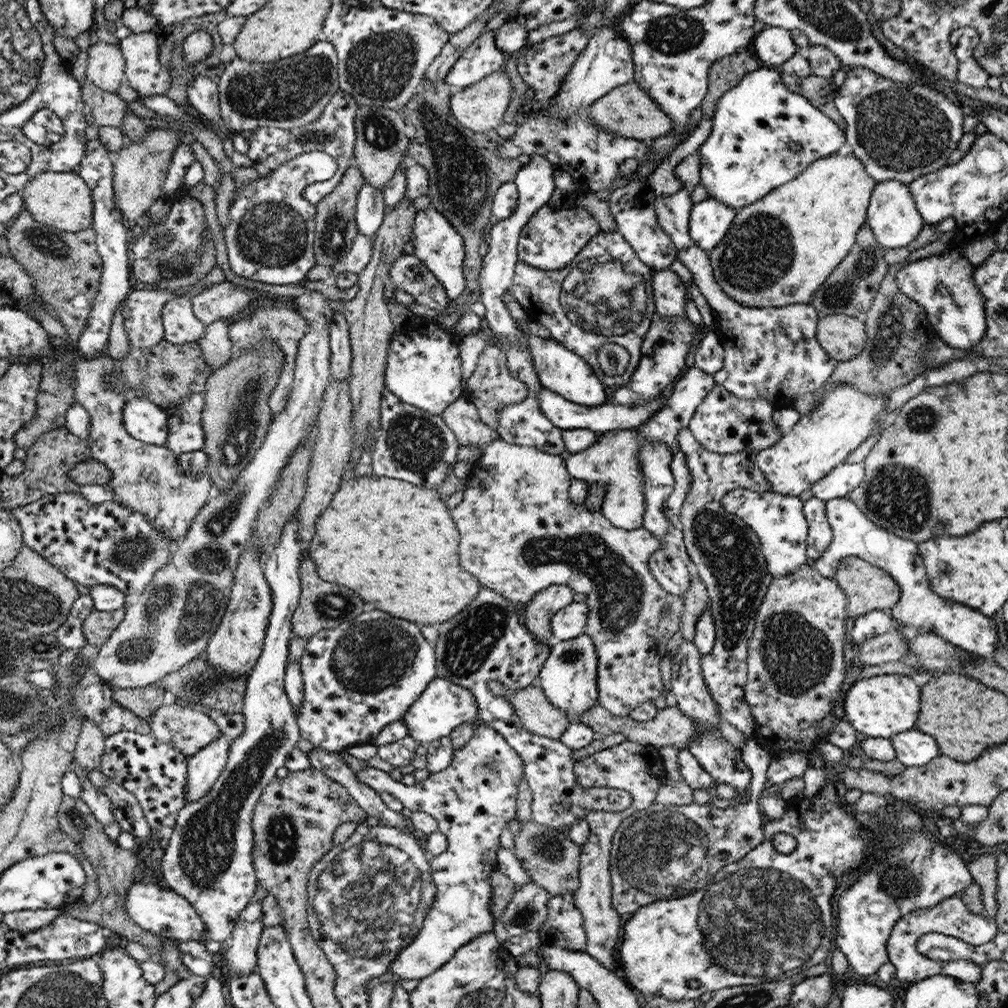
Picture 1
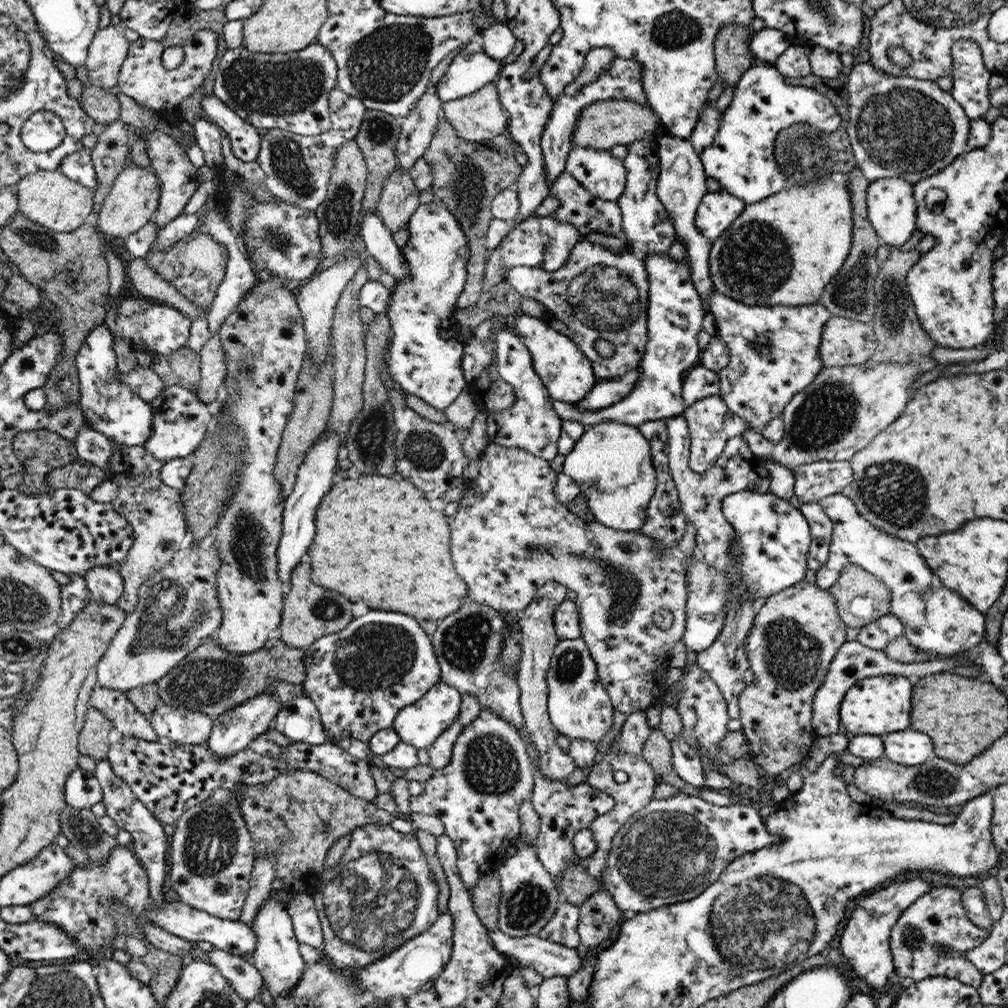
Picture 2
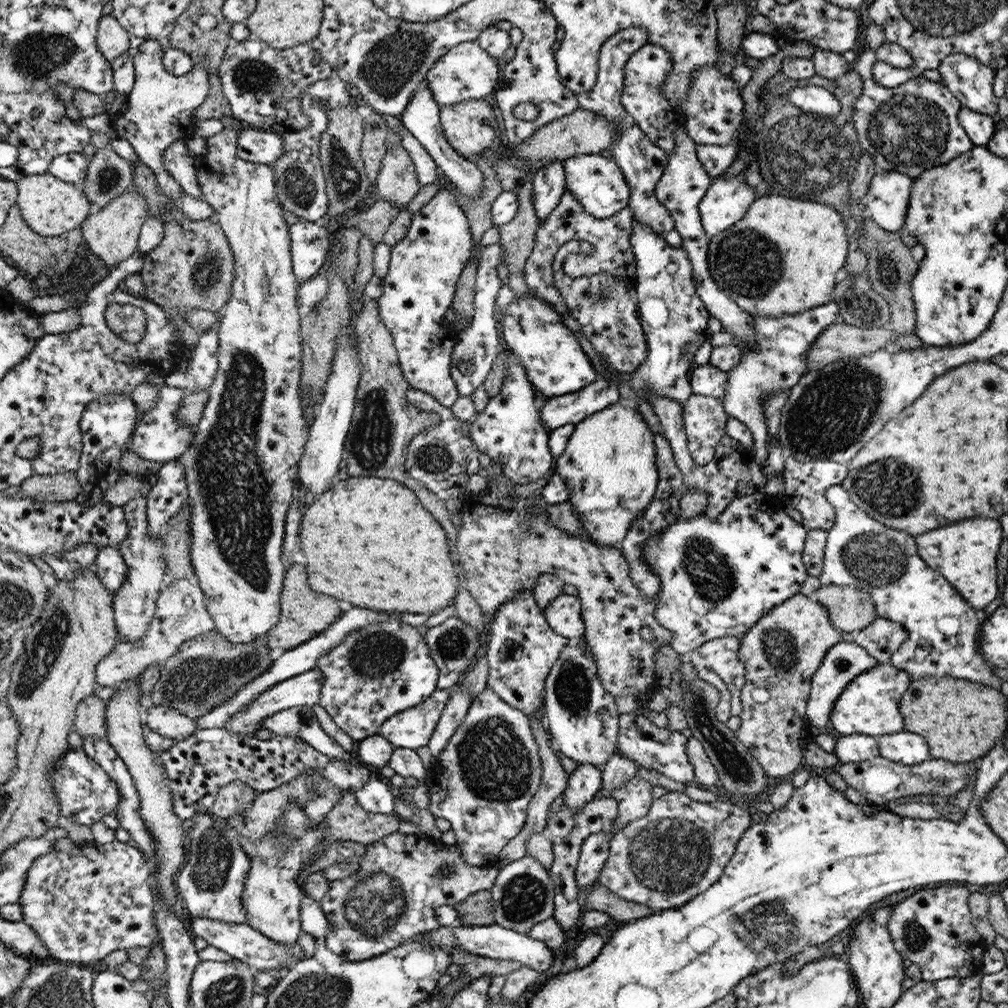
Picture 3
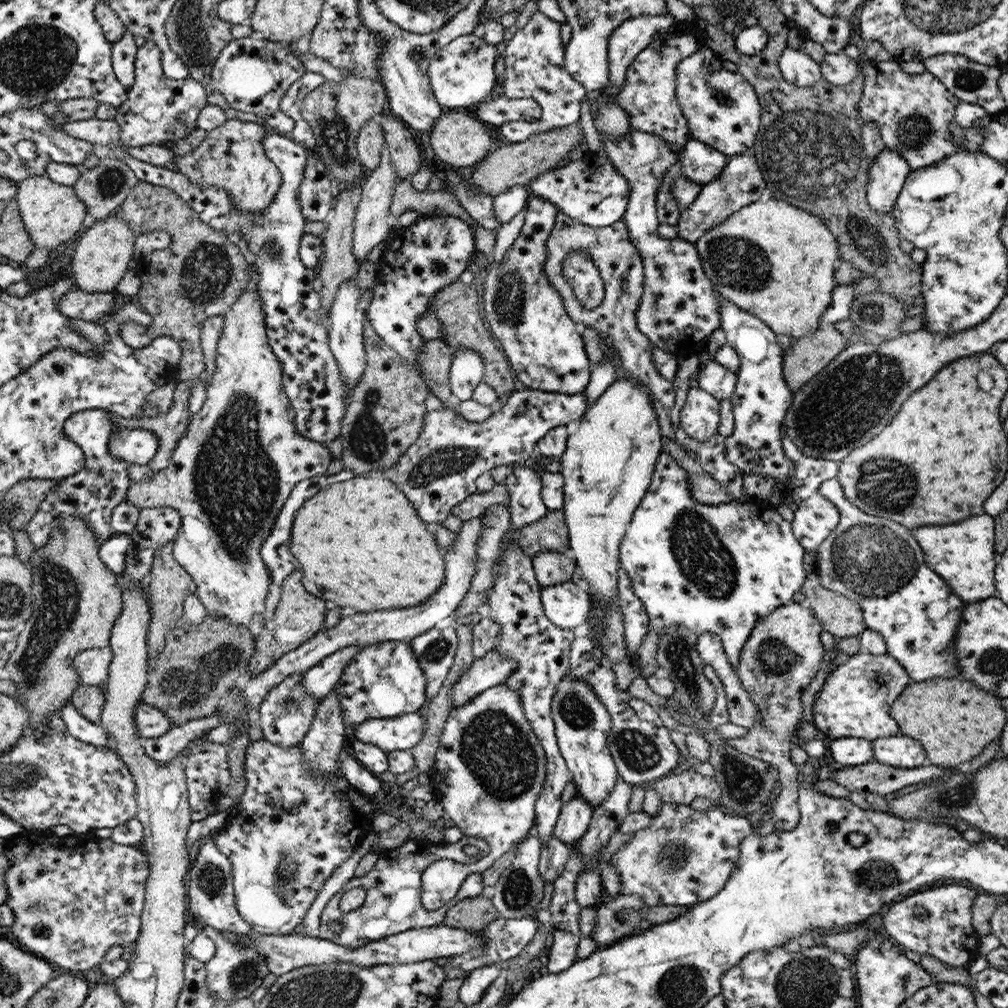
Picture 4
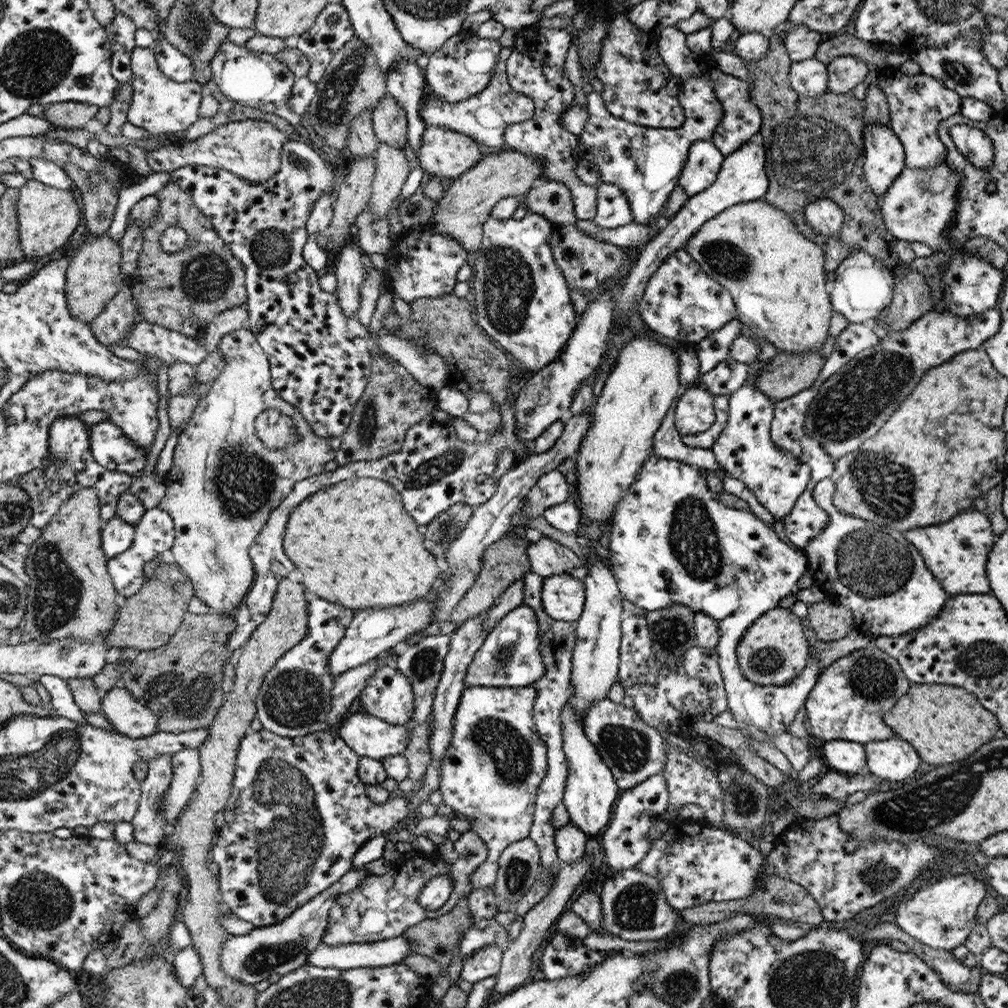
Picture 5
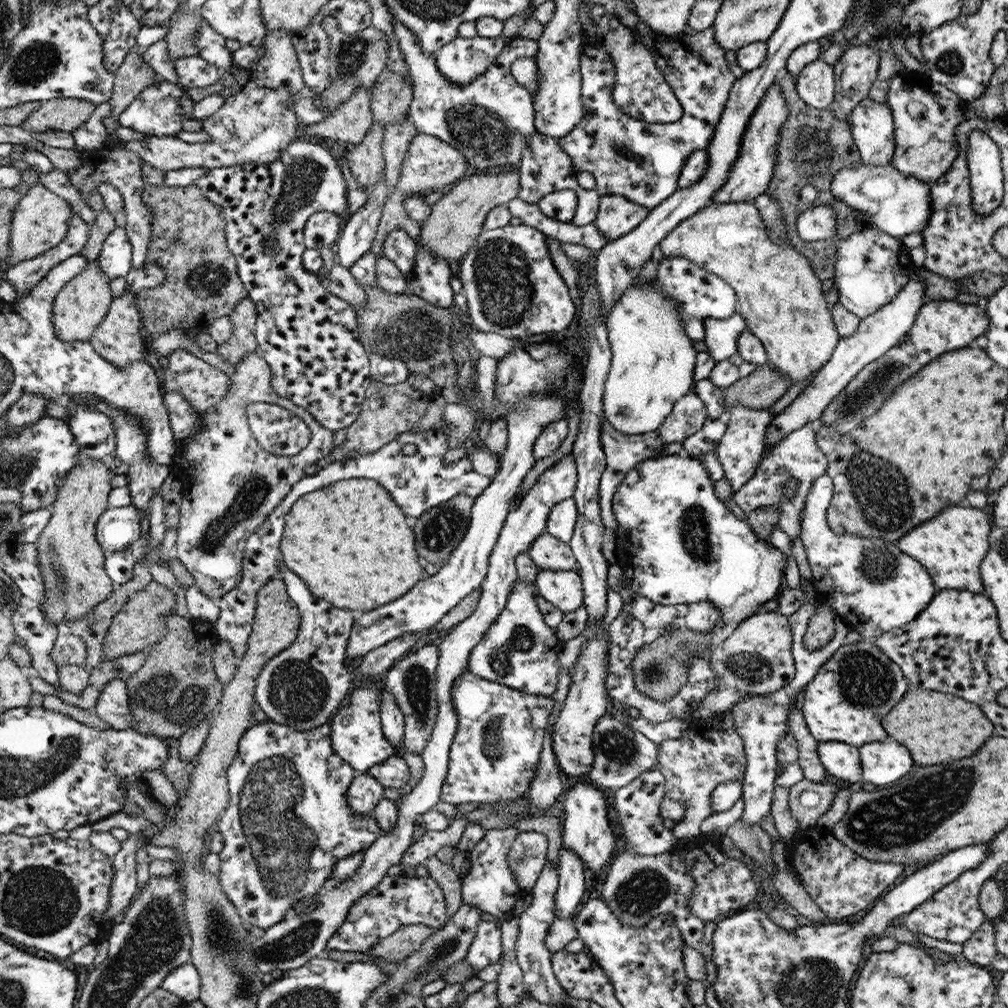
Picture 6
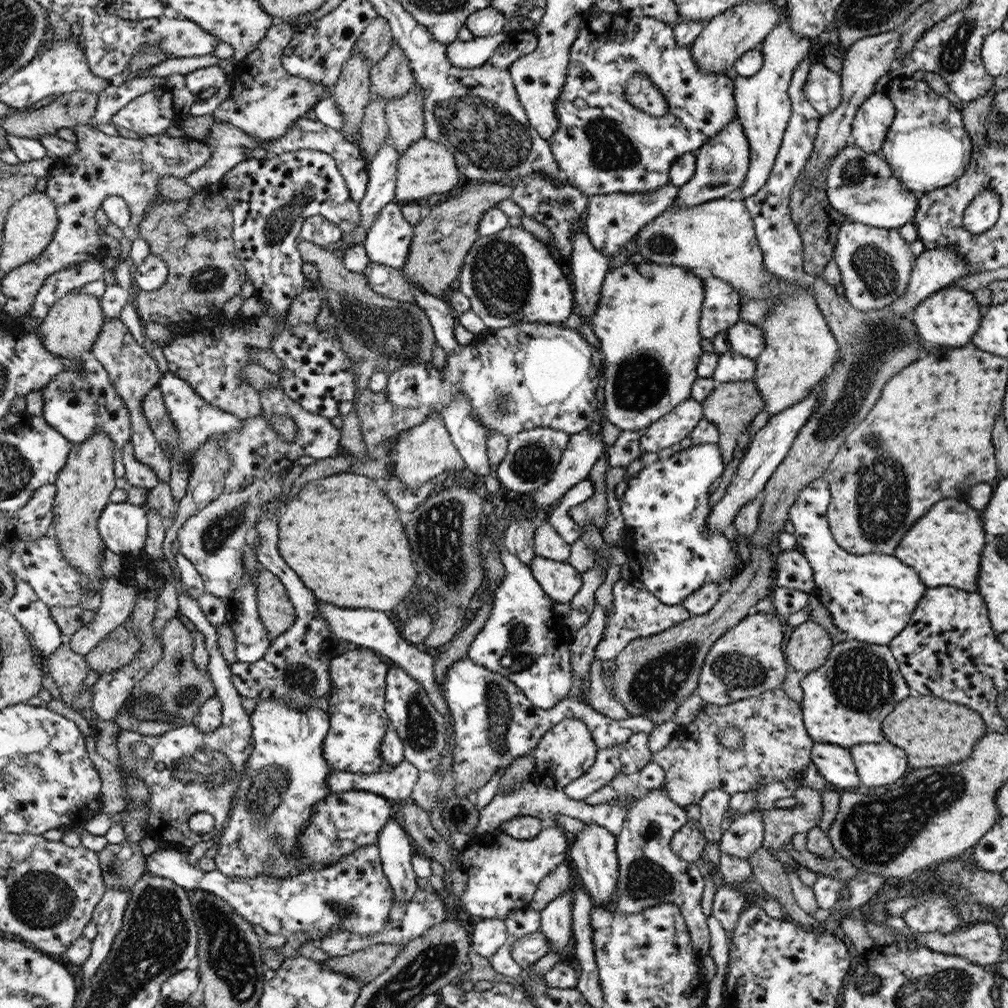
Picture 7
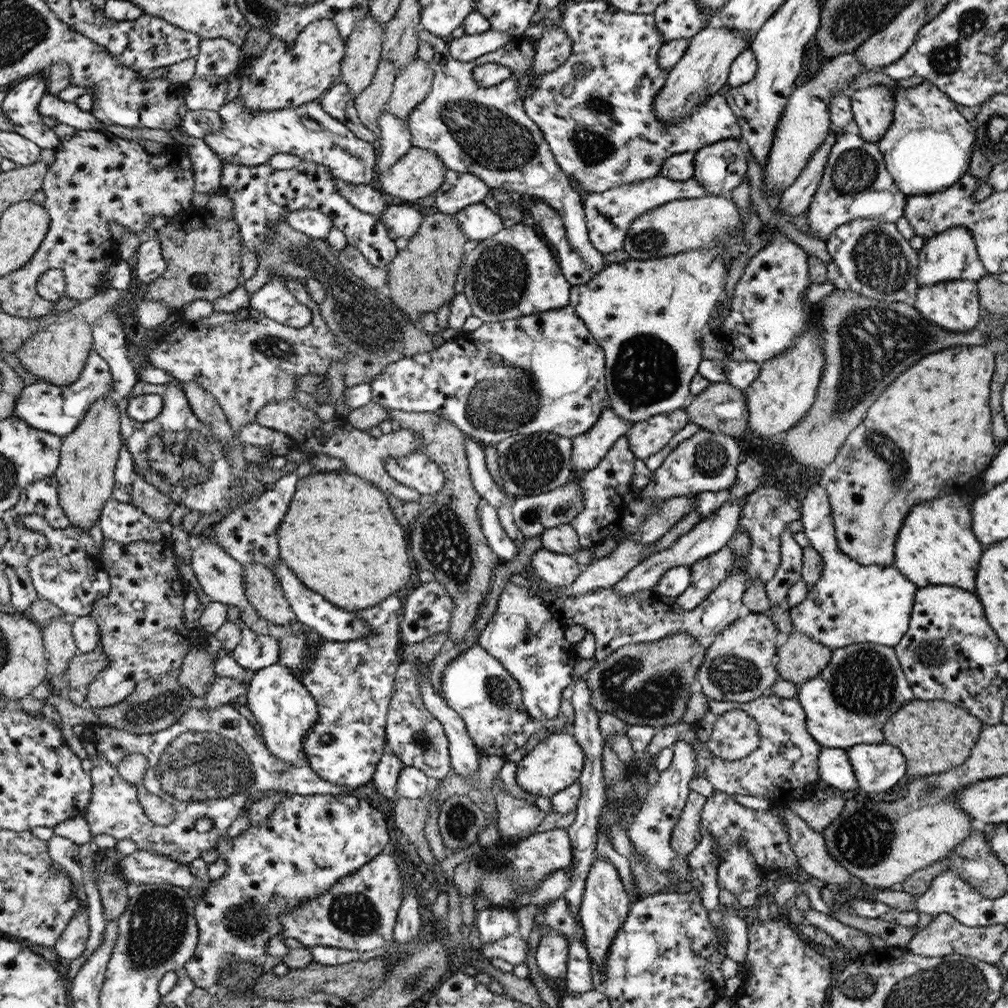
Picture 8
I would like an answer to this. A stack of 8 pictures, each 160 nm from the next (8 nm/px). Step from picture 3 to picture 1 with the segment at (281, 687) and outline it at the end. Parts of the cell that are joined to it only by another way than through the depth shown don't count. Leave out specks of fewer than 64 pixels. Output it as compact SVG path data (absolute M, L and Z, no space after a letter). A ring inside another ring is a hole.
M224 734L188 758L185 795L187 803L199 801L217 782L229 760L230 739Z

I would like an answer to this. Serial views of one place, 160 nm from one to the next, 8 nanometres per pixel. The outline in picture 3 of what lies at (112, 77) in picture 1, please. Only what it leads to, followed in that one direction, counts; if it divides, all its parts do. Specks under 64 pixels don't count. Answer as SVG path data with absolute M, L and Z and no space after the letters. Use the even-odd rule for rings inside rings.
M112 15L101 16L101 26L98 31L98 48L103 57L111 62L124 54L129 47L130 34Z

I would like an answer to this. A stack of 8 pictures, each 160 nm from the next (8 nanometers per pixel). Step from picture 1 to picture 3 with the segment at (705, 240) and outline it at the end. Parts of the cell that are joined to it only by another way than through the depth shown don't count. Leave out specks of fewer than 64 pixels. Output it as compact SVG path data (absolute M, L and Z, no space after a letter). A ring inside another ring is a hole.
M742 175L735 178L714 178L698 204L708 238L738 222L758 197L754 187L744 184Z

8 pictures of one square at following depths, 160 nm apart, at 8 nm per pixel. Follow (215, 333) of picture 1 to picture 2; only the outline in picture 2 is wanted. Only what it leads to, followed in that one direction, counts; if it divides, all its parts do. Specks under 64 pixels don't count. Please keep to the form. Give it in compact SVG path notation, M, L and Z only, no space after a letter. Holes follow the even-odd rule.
M219 332L212 334L200 350L202 355L202 382L196 394L208 406L216 402L218 388L224 383L226 363Z

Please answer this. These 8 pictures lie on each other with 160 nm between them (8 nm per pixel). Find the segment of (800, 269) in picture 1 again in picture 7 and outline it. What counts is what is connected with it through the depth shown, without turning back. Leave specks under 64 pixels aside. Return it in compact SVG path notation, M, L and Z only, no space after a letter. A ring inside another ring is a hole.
M719 198L691 207L668 207L652 222L645 224L635 235L638 254L657 265L678 265L686 269L708 268L719 279L730 283L746 302L748 300L770 299L771 310L758 324L765 338L764 350L755 360L753 376L755 388L765 402L766 412L774 416L798 404L813 388L825 378L835 365L838 343L828 328L823 312L818 308L810 287L802 288L791 282L783 282L767 273L763 267L762 250L758 245L755 226L743 200Z

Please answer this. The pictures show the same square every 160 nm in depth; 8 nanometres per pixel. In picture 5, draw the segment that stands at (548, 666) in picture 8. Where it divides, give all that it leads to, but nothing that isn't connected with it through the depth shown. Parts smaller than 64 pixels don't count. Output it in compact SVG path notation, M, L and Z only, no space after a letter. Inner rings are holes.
M522 604L512 612L508 612L486 636L484 645L476 652L467 669L464 679L465 688L482 685L487 687L531 686L533 682L544 678L546 674L544 662L540 654L538 622L536 622L534 610Z

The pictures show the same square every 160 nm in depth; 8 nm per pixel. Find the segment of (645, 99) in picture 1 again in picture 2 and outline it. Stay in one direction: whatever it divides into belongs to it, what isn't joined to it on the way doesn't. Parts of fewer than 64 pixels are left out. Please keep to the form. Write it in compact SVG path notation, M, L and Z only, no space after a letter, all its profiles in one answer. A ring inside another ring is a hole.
M609 99L586 105L580 112L572 137L574 147L582 146L610 151L618 145L630 145L641 140L648 131L659 131L660 119L650 105L640 105L624 99Z

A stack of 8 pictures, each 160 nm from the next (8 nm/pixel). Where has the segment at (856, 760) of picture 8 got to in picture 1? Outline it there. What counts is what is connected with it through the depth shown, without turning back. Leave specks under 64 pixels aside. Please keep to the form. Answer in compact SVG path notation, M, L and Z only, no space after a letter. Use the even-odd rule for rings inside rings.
M918 730L900 732L889 738L897 759L906 767L924 766L940 754L936 740Z

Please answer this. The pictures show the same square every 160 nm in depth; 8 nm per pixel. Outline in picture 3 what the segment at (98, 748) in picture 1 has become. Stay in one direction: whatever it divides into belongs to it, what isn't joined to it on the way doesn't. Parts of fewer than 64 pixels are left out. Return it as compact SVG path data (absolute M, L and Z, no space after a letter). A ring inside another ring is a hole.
M93 694L79 704L75 725L80 737L94 737L107 740L106 707L107 703Z

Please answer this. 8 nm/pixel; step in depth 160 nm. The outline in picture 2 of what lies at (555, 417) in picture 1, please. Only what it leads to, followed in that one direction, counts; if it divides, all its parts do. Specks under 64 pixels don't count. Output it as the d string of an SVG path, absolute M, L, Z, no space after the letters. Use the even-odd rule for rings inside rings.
M650 254L643 258L647 270L648 310L647 343L645 353L639 362L639 379L636 388L616 404L600 410L579 410L573 403L555 400L553 409L561 420L578 421L585 427L604 421L614 421L639 427L652 420L667 419L680 415L685 410L682 396L682 382L685 375L700 360L698 332L703 329L705 311L701 296L695 289L688 265L674 260L669 254Z

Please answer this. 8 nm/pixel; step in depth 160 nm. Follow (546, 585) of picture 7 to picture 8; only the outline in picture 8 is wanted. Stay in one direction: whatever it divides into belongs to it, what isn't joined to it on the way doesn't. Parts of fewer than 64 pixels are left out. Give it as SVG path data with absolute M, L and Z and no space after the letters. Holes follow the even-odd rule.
M544 547L533 553L530 566L546 584L557 588L574 584L583 569L574 555L554 552Z

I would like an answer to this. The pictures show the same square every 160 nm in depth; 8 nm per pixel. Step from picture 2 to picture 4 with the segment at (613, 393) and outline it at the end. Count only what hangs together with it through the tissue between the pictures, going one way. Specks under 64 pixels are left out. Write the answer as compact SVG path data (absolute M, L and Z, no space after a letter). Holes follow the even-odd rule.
M527 389L523 392L516 391L509 394L506 399L504 398L503 407L484 422L470 422L456 413L456 409L446 406L437 396L430 393L425 399L424 428L394 464L376 471L376 474L391 480L399 489L402 489L406 498L414 504L414 510L418 512L418 516L426 524L443 522L457 503L476 494L476 479L482 476L482 473L490 473L492 468L502 466L502 464L508 465L528 460L536 451L538 440L551 428L560 425L574 426L592 406L592 404L587 404L585 392L566 395Z

